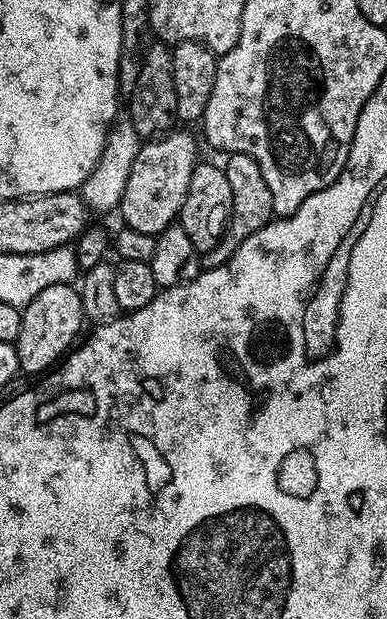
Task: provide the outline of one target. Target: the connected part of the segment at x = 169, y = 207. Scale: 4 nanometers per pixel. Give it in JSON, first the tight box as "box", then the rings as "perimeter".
{"box":[120,132,200,235],"perimeter":[[[178,132],[147,140],[136,155],[120,206],[125,228],[157,235],[179,220],[188,183],[192,183],[192,171],[199,165],[200,157],[193,135]]]}

